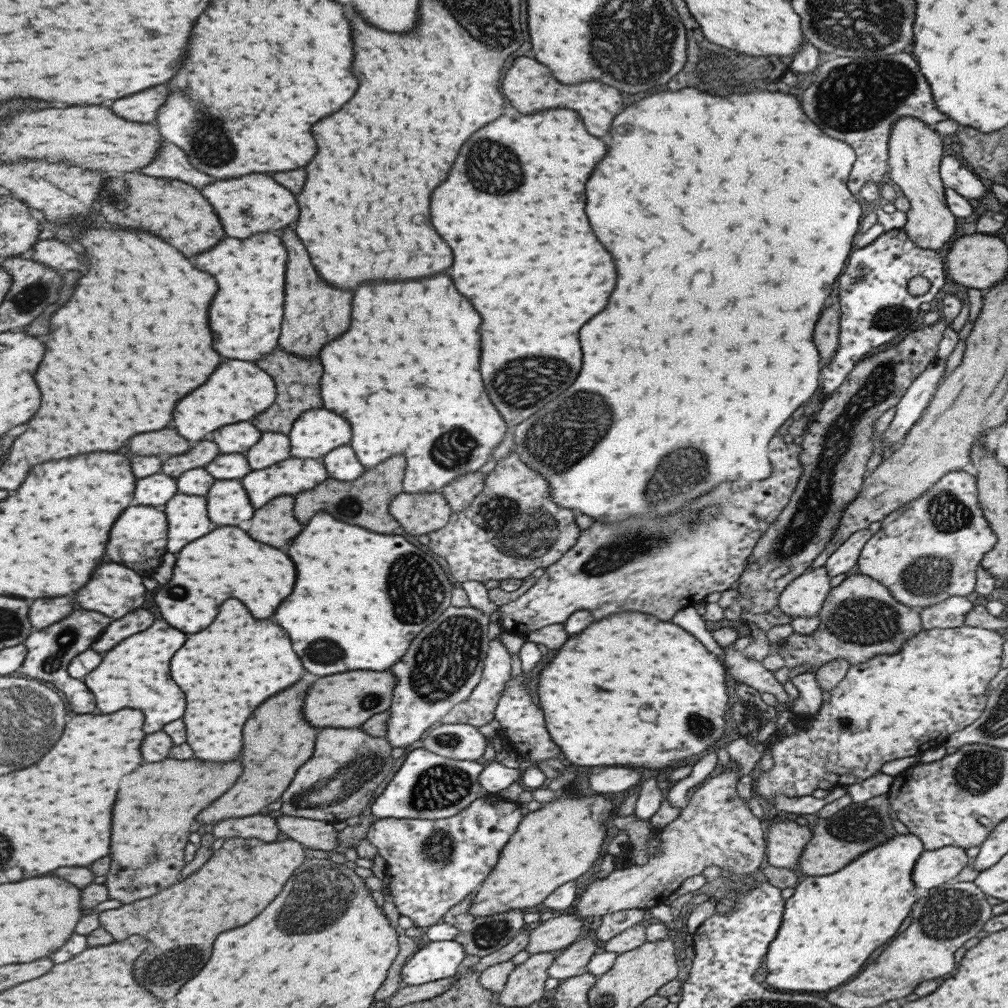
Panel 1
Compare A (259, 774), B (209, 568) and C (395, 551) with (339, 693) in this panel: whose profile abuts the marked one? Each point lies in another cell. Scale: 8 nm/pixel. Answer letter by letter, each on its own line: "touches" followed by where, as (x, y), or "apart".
A: touches (301, 711)
B: apart
C: touches (355, 670)

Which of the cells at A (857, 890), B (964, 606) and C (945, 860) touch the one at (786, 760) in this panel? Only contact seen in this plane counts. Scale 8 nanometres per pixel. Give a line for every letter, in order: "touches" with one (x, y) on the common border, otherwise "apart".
A: apart
B: touches (942, 628)
C: apart

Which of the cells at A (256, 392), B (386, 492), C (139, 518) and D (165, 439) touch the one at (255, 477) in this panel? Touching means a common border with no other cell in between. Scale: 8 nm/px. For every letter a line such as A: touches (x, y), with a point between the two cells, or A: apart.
A: apart
B: touches (310, 487)
C: apart
D: apart

